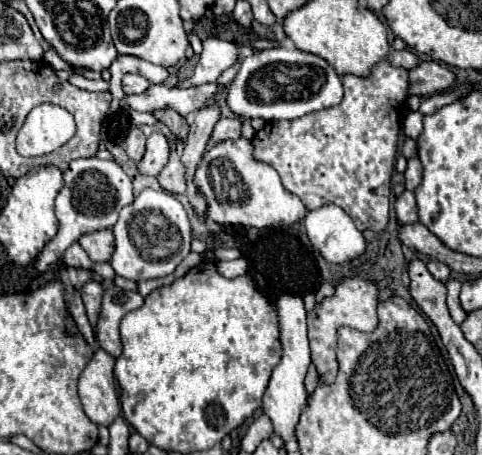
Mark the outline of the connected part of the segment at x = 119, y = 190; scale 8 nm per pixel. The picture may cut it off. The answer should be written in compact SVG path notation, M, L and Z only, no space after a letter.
M79 158L69 164L65 170L65 186L57 196L55 212L59 218L59 232L51 240L53 248L43 250L33 266L39 274L45 274L47 266L61 260L61 254L67 246L71 246L83 232L93 232L95 228L111 228L121 212L123 206L131 204L133 192L131 192L131 180L121 170L121 166L113 160L101 160L101 158Z

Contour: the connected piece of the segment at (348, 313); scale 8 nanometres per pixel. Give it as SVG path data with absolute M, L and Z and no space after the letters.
M345 276L337 288L335 294L329 298L323 298L315 304L313 310L307 312L307 326L309 326L309 346L311 346L311 364L317 368L319 382L333 384L335 372L337 372L337 330L341 326L355 328L359 332L375 332L379 318L377 318L377 306L379 306L379 284L373 280L367 280L363 276Z

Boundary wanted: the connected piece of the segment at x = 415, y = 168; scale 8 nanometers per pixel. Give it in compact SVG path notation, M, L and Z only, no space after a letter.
M413 156L409 158L407 170L405 170L405 188L413 192L421 184L421 180L423 180L423 166L421 166L419 156Z

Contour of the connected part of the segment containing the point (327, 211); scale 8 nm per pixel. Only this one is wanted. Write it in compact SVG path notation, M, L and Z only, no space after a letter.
M323 204L321 208L307 210L303 226L311 244L327 262L349 262L365 250L363 234L357 230L349 214L337 204Z

